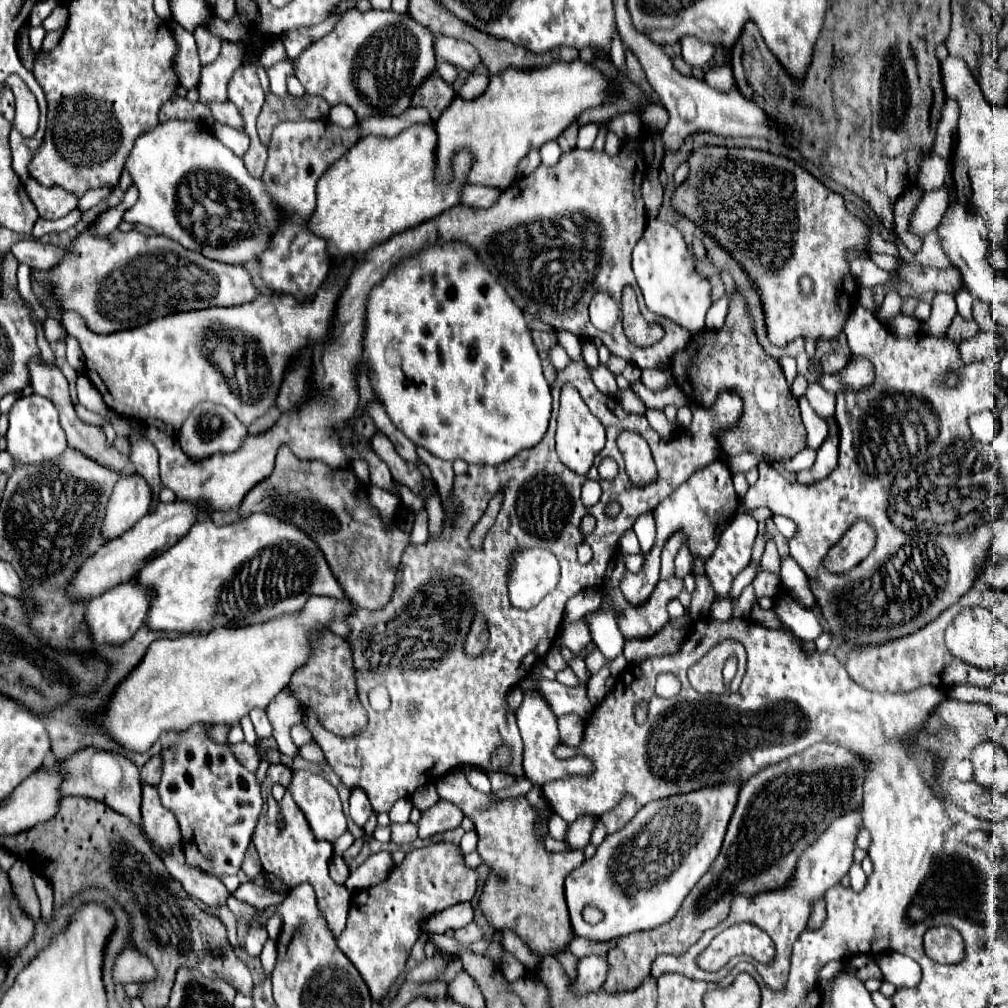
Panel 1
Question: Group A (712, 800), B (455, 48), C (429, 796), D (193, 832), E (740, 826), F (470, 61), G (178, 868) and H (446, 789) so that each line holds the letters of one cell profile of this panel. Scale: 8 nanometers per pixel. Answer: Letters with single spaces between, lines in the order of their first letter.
A
B F
C
D
E
G
H

